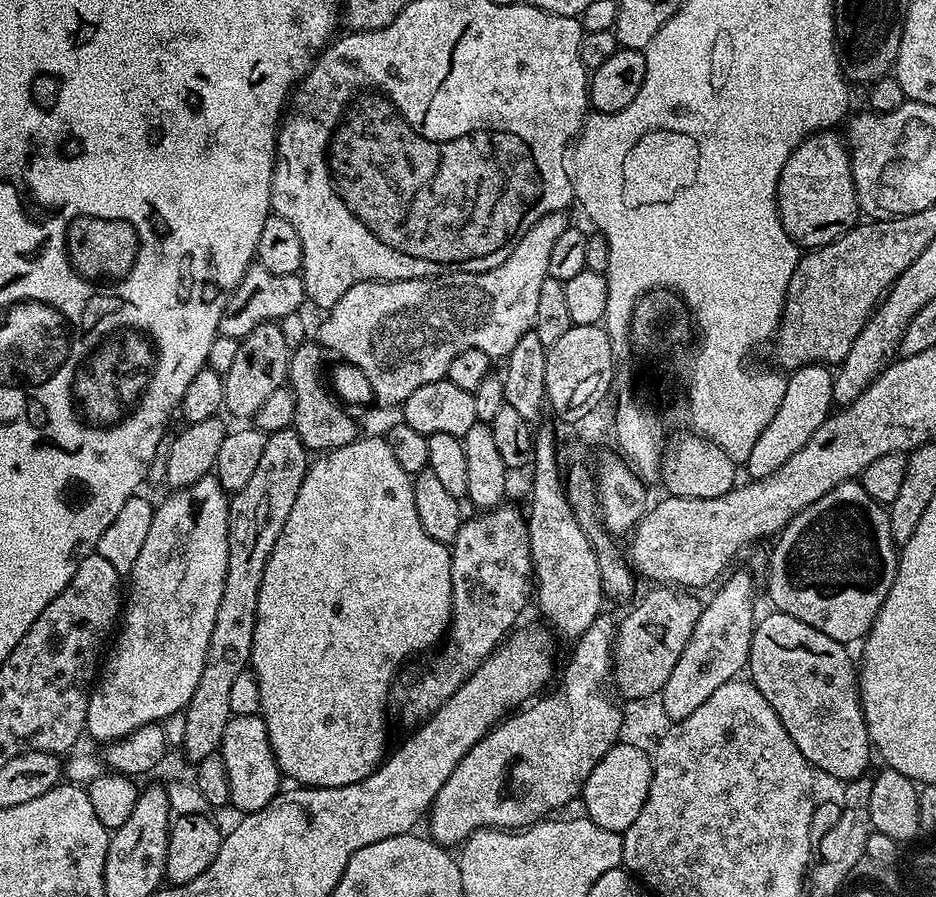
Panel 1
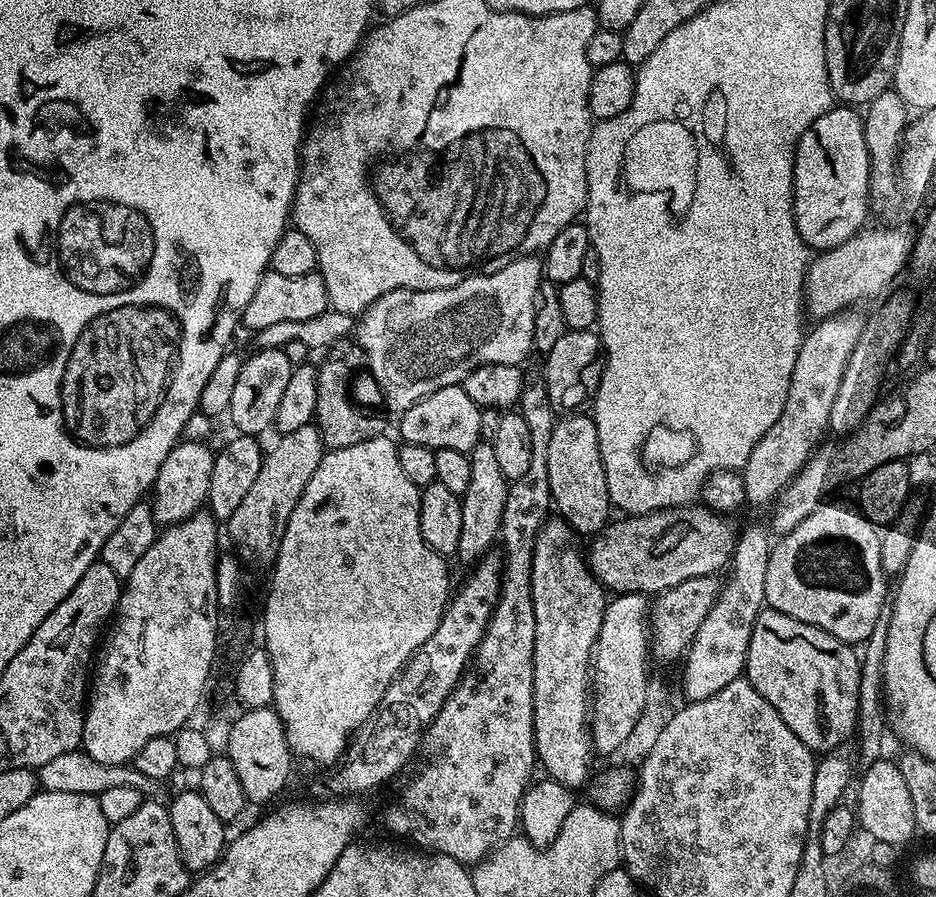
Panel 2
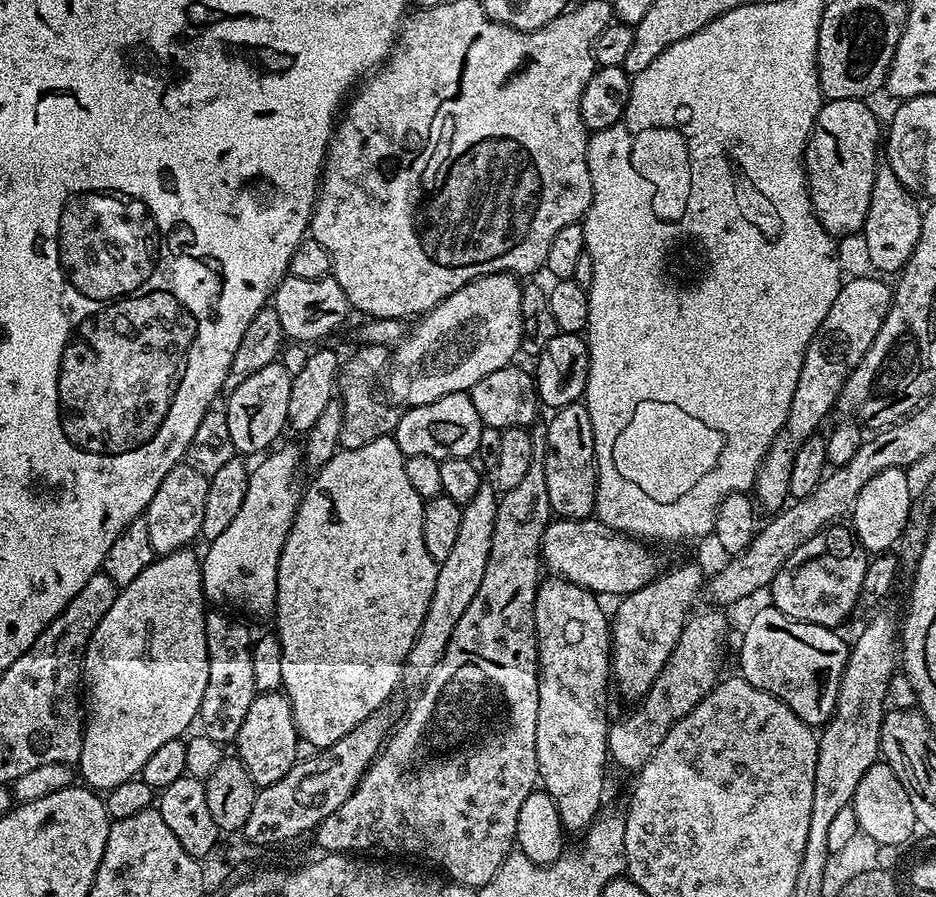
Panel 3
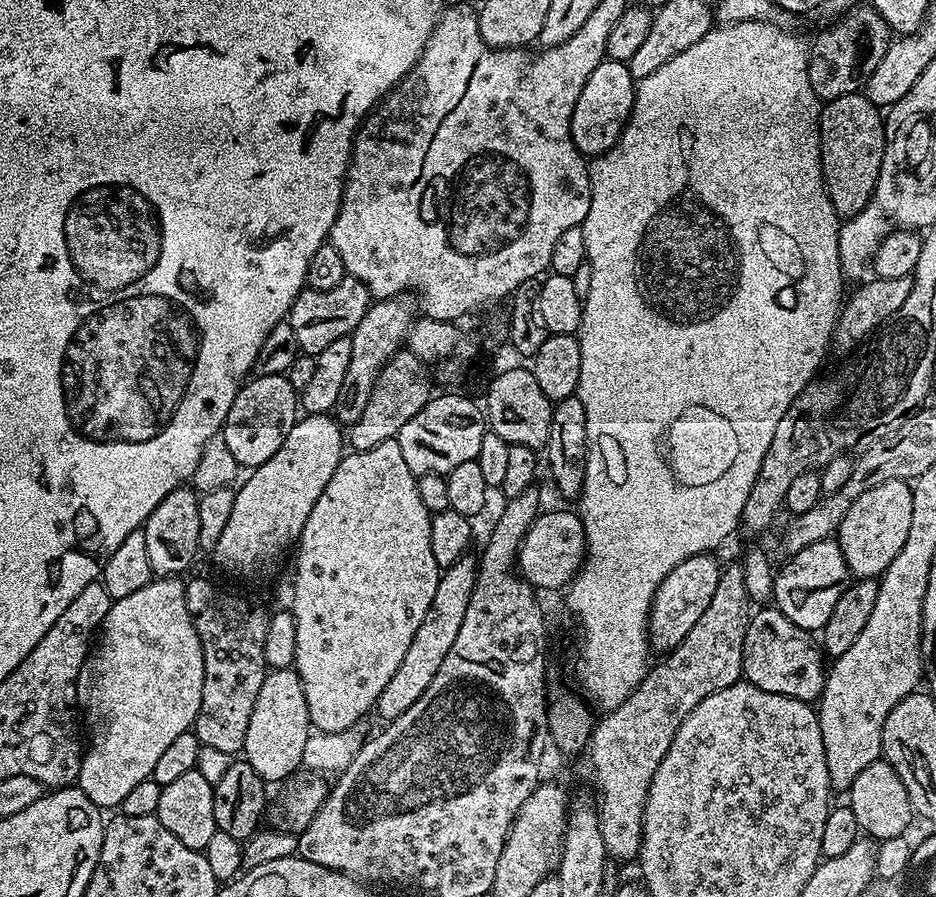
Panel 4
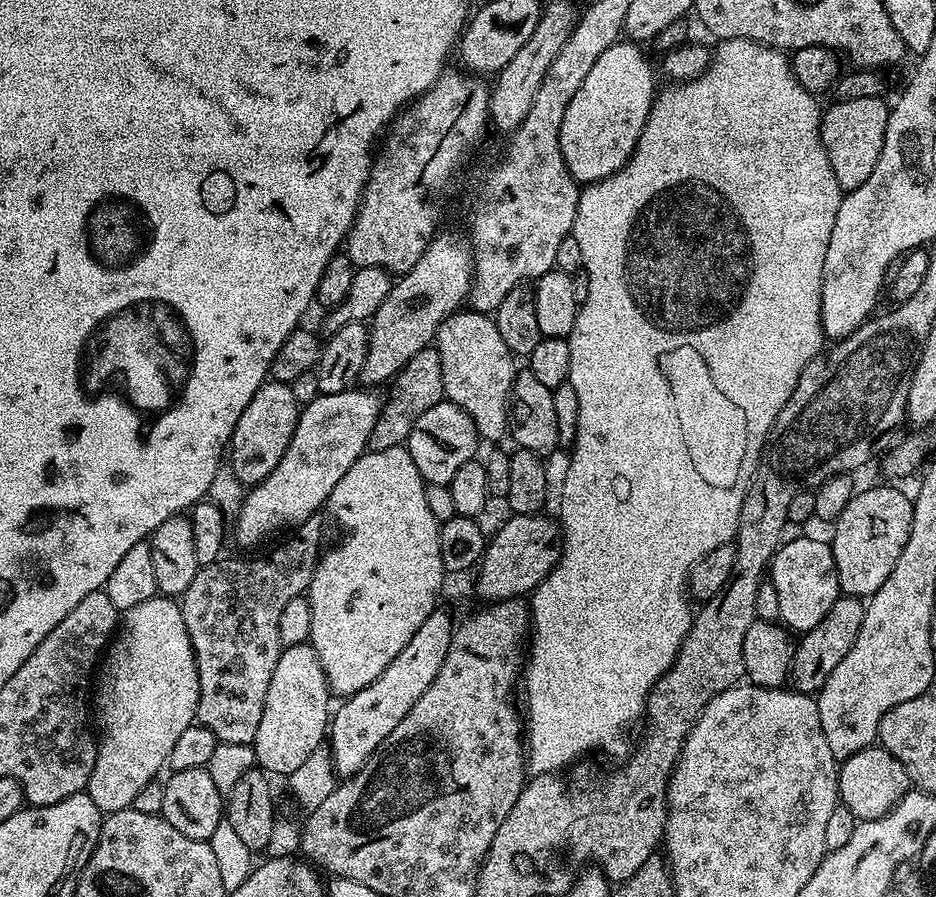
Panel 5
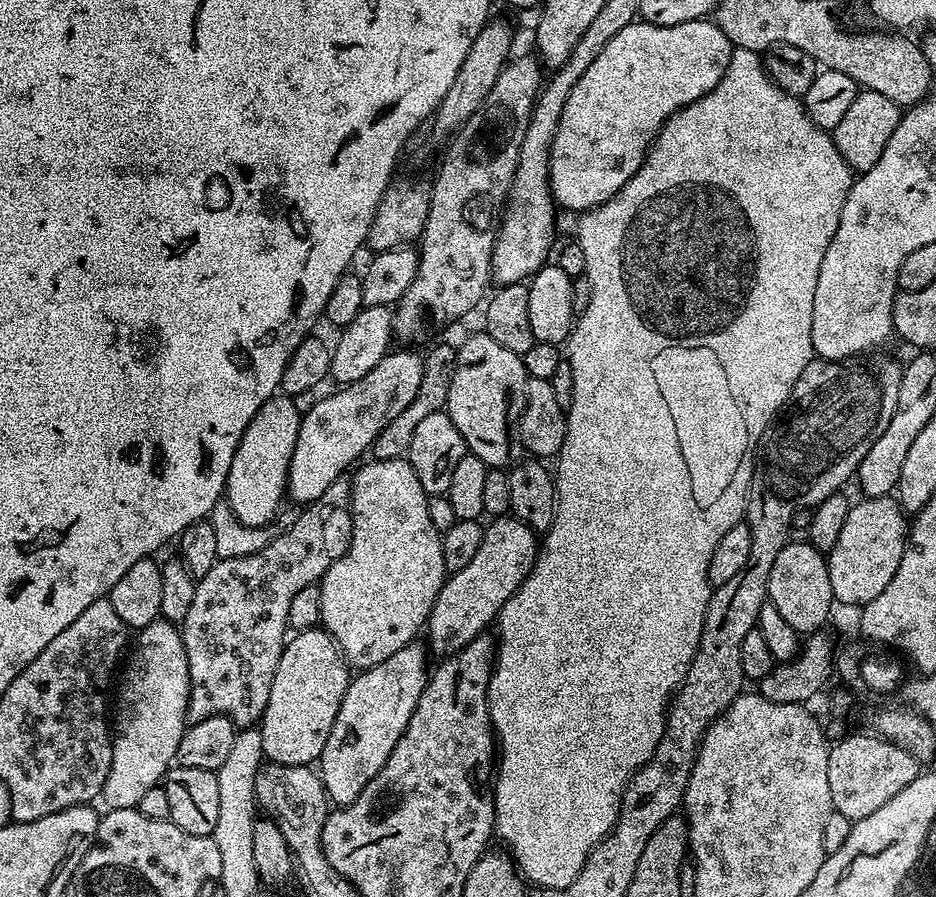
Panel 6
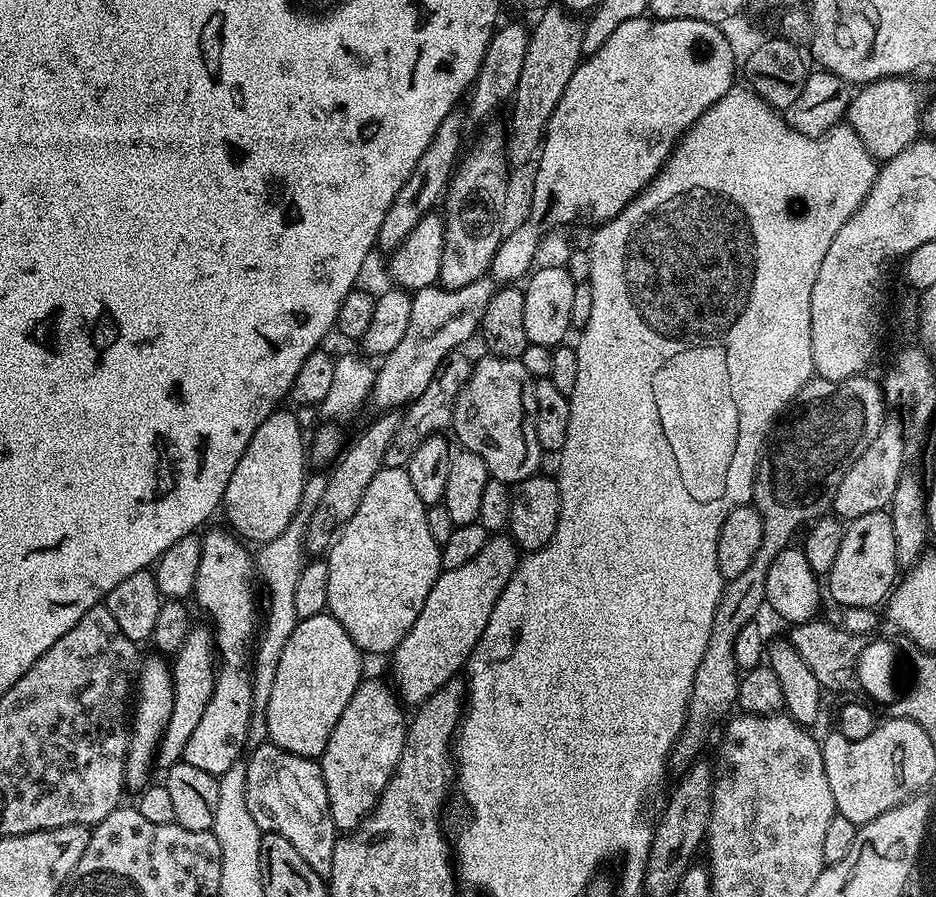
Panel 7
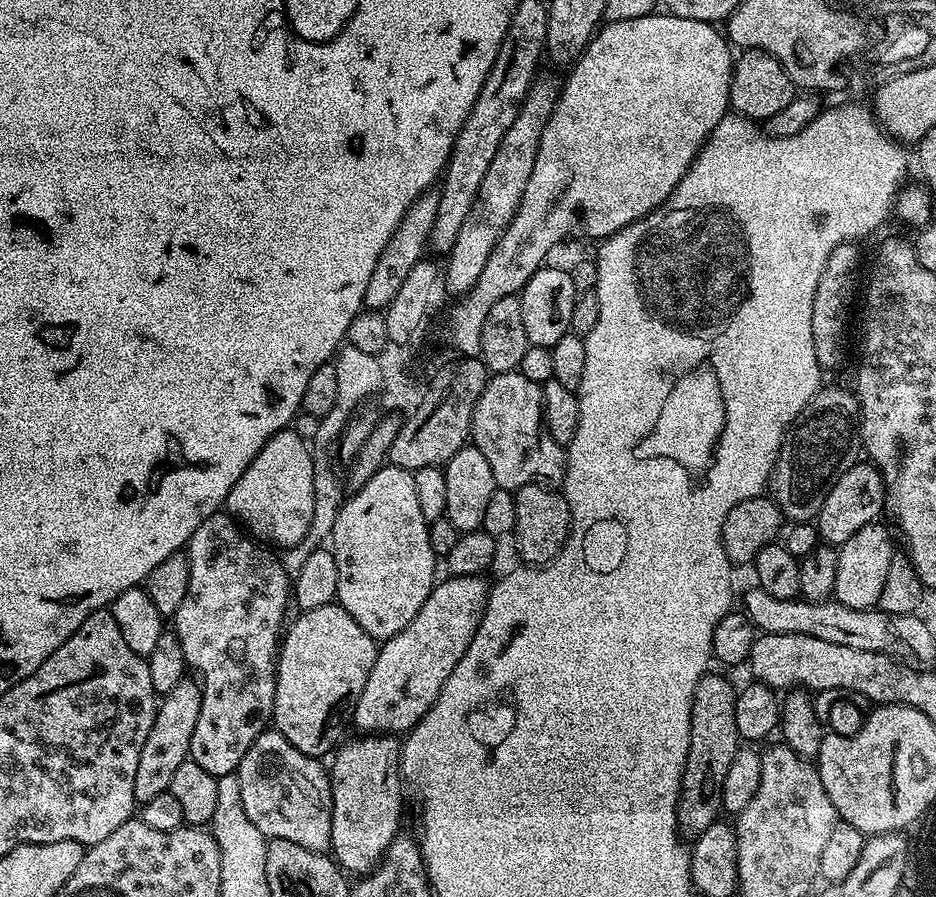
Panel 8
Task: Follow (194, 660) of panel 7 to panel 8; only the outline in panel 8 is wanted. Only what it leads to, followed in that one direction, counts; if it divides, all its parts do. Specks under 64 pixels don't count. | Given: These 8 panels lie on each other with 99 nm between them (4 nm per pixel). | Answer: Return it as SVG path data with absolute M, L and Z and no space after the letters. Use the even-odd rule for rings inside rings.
M192 678L178 682L178 686L165 693L159 701L154 726L150 726L150 734L146 734L146 746L142 746L142 754L138 754L138 774L134 774L134 798L137 805L142 806L157 794L167 792L174 778L174 770L178 770L178 766L189 759L190 738L198 723L201 702L200 685Z

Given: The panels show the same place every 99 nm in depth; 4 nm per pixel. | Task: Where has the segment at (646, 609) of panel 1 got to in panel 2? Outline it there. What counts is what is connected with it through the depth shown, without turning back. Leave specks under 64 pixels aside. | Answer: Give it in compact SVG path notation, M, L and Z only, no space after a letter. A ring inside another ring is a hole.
M709 574L683 580L678 586L663 589L650 604L650 656L660 664L672 664L687 653L692 639L698 634L698 626L710 614L710 606L718 598L722 587L719 575Z

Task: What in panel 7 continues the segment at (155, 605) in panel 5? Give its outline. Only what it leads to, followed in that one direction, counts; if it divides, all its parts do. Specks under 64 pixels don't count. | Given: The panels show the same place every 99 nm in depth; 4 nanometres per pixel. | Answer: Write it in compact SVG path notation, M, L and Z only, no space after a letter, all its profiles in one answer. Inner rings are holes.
M152 654L145 664L143 661L139 665L138 679L134 684L134 711L130 716L130 735L124 775L124 783L129 789L143 790L148 787L150 783L148 775L154 772L156 748L160 745L160 739L166 730L166 722L170 722L170 710L174 710L172 669L167 659Z

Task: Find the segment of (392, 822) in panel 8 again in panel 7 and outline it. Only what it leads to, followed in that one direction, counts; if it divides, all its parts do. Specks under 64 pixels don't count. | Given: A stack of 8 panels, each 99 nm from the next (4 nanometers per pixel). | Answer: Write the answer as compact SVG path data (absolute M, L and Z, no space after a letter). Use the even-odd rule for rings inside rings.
M361 679L358 690L354 690L354 698L346 702L346 710L342 710L342 718L338 718L338 726L334 726L326 750L318 757L334 826L344 834L358 828L376 809L402 758L402 746L408 733L400 697L382 681L368 679Z

